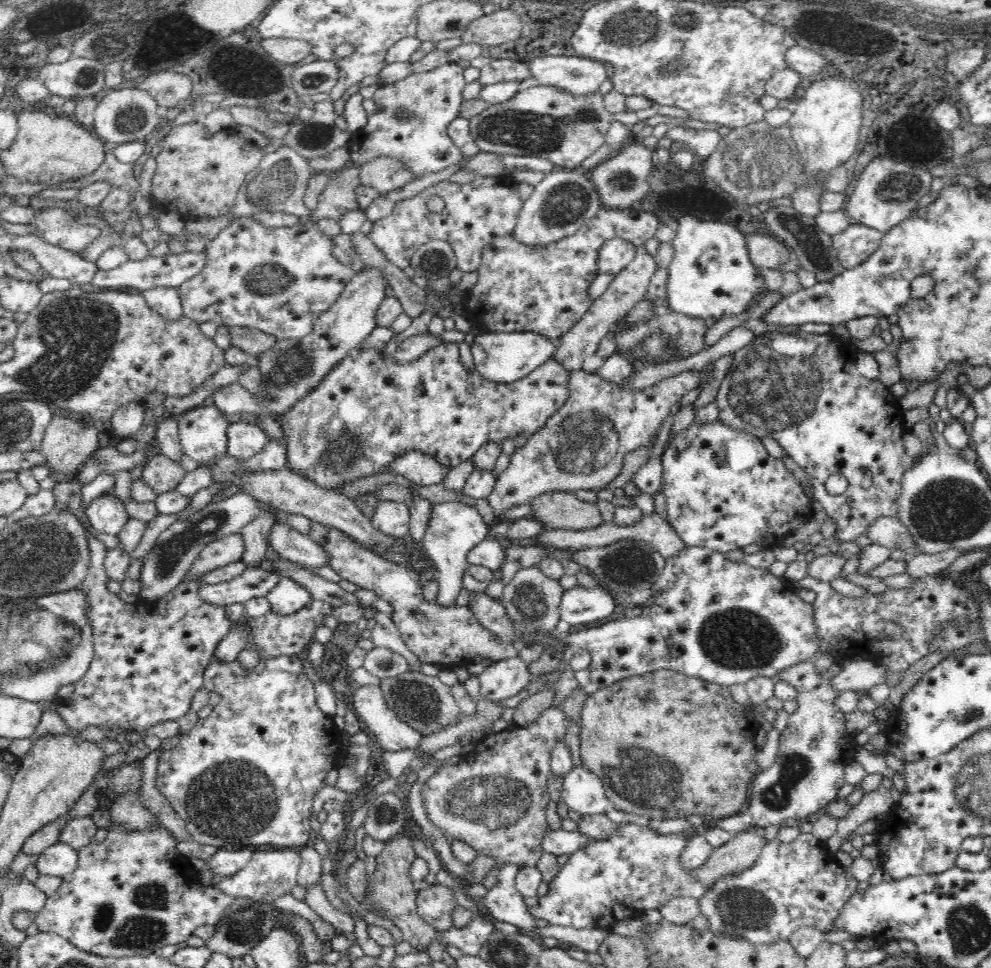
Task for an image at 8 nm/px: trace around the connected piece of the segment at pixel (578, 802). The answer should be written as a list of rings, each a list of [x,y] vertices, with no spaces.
[[[574,767],[563,778],[562,801],[582,815],[602,814],[610,801],[604,784],[585,767]]]

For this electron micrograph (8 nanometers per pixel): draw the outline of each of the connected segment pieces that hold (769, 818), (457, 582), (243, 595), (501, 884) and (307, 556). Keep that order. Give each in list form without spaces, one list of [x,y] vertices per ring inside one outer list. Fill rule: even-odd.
[[[808,660],[808,662],[792,664],[780,676],[772,678],[775,683],[784,680],[798,691],[795,698],[797,707],[794,714],[790,714],[788,726],[780,735],[780,744],[775,755],[776,762],[770,768],[758,771],[750,784],[750,794],[745,810],[752,815],[753,826],[766,828],[770,824],[781,824],[788,818],[800,819],[816,814],[820,808],[835,801],[838,798],[838,790],[847,784],[844,765],[846,750],[840,746],[842,738],[848,734],[847,714],[841,712],[834,703],[840,691],[832,687],[830,678],[824,678],[818,672],[814,661]]]
[[[449,501],[432,505],[432,516],[421,544],[436,565],[434,578],[438,581],[439,591],[435,602],[444,607],[454,606],[456,596],[463,588],[462,576],[469,566],[467,554],[486,538],[489,528],[478,511],[464,502]]]
[[[248,567],[240,576],[218,584],[201,584],[200,597],[208,603],[218,606],[242,604],[266,596],[280,582],[278,573],[269,572],[267,569]]]
[[[502,864],[500,868],[500,874],[497,878],[496,884],[487,892],[487,895],[483,898],[483,903],[486,908],[491,912],[495,920],[502,922],[508,922],[508,924],[514,924],[514,927],[522,928],[524,930],[524,935],[530,936],[536,942],[541,943],[541,939],[534,935],[534,930],[536,930],[536,917],[530,913],[530,907],[524,902],[524,897],[518,892],[515,887],[515,878],[518,875],[520,866],[516,864]]]
[[[276,523],[268,534],[268,544],[272,545],[281,558],[302,564],[310,570],[322,566],[330,567],[328,551],[318,541],[310,538],[310,535],[290,529],[290,525]]]

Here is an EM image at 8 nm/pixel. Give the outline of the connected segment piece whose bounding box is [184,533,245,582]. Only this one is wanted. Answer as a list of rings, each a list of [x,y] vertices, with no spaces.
[[[240,533],[230,534],[224,538],[218,538],[214,542],[208,544],[198,560],[194,562],[194,566],[189,566],[190,572],[186,574],[186,579],[194,579],[201,582],[201,574],[210,572],[210,570],[228,566],[238,560],[242,560],[245,548],[244,537]]]

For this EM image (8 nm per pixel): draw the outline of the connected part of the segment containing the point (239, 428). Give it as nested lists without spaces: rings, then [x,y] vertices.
[[[247,420],[230,423],[226,436],[227,454],[236,460],[246,460],[256,456],[256,453],[260,452],[269,440],[263,429],[260,429],[258,425],[248,423]]]

